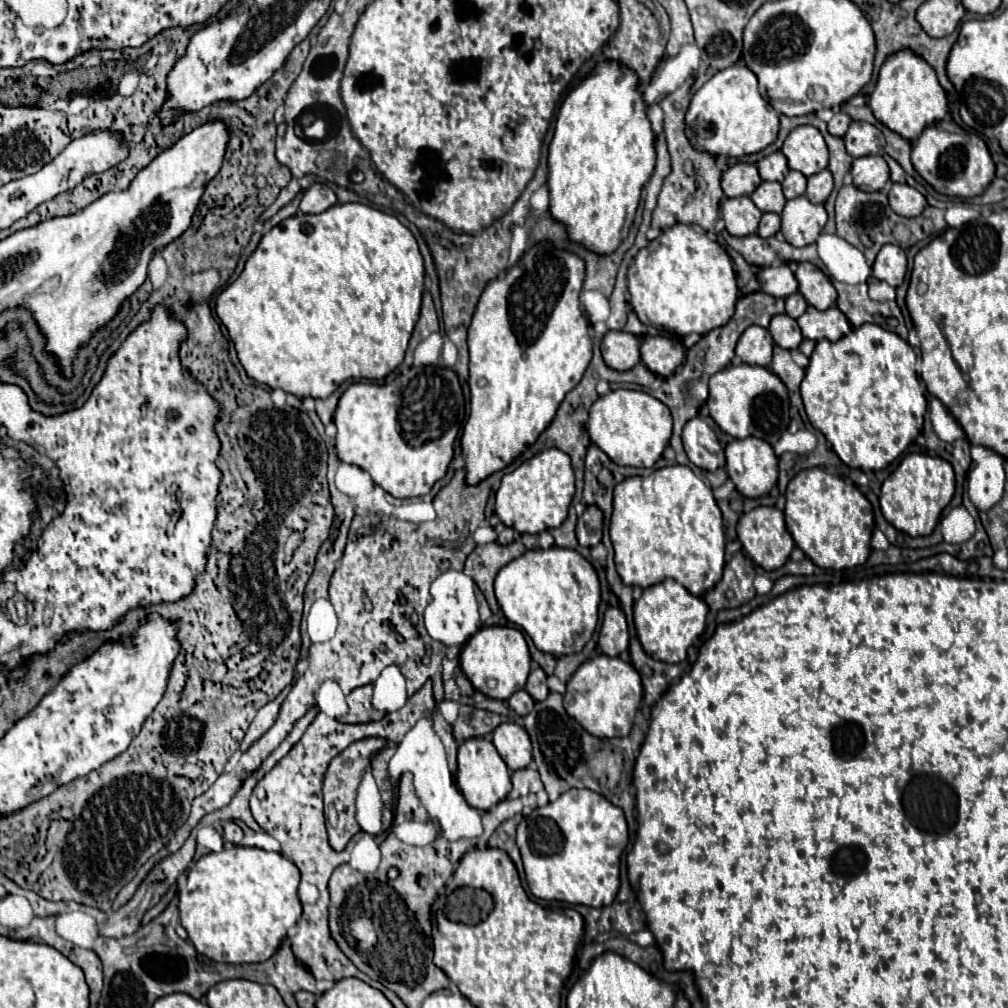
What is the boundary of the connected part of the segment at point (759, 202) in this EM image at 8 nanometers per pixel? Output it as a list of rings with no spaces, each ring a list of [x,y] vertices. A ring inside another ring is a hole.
[[[760,183],[760,187],[750,195],[750,199],[754,201],[754,205],[762,211],[762,213],[782,213],[786,197],[782,193],[782,185],[780,183]]]

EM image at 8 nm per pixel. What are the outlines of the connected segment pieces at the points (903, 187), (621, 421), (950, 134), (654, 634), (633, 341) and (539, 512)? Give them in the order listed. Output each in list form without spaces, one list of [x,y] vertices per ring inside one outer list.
[[[894,183],[888,193],[888,199],[890,207],[902,217],[918,217],[926,207],[924,195],[906,183]]]
[[[618,389],[610,391],[594,401],[588,417],[588,435],[594,445],[598,445],[616,465],[628,467],[654,467],[662,457],[670,435],[672,435],[672,415],[668,407],[644,391]]]
[[[940,121],[926,127],[918,141],[914,141],[910,159],[922,179],[926,179],[938,193],[950,197],[976,197],[984,193],[996,171],[986,143],[952,121]]]
[[[666,579],[644,589],[642,597],[634,603],[634,625],[638,639],[652,659],[660,659],[664,663],[680,663],[686,659],[688,647],[706,627],[706,615],[708,605],[700,597],[688,593],[674,579]]]
[[[608,331],[602,339],[602,357],[614,371],[628,371],[640,363],[640,341],[626,331]]]
[[[546,449],[524,461],[516,471],[504,475],[502,485],[496,493],[494,511],[506,527],[516,529],[518,533],[536,535],[544,529],[554,529],[562,525],[568,515],[574,491],[576,487],[570,457],[560,449]]]

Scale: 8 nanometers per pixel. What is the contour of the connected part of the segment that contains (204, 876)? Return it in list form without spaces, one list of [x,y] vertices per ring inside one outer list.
[[[228,845],[220,853],[204,855],[188,871],[186,885],[178,893],[180,921],[188,931],[188,939],[194,943],[196,951],[212,961],[222,963],[260,963],[274,955],[274,951],[284,941],[288,929],[296,925],[302,915],[302,905],[298,899],[298,867],[286,859],[282,853],[270,853],[258,847]]]

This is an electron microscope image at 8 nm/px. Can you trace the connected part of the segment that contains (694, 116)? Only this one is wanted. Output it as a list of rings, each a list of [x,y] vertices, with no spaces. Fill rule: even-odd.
[[[744,63],[718,71],[694,93],[684,117],[684,125],[692,147],[714,157],[742,157],[758,153],[772,145],[778,137],[778,113],[768,101],[762,99],[758,79]]]

